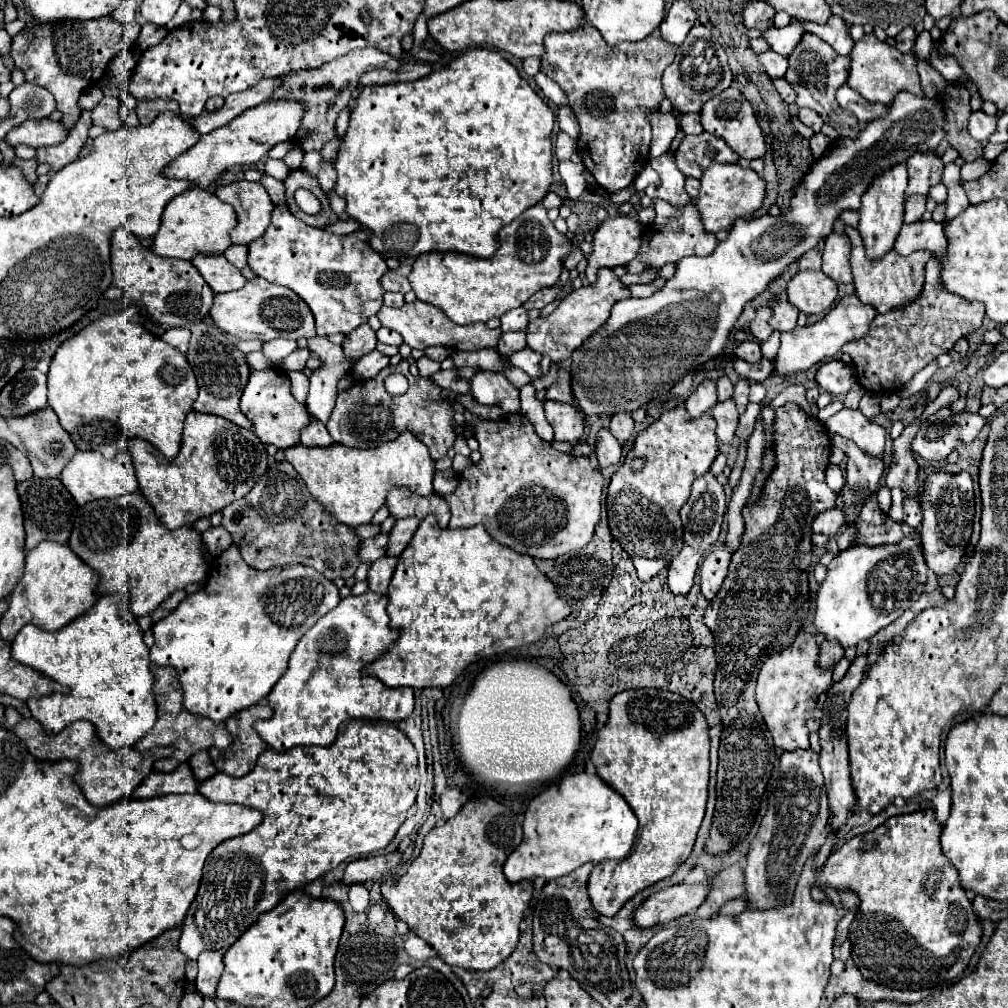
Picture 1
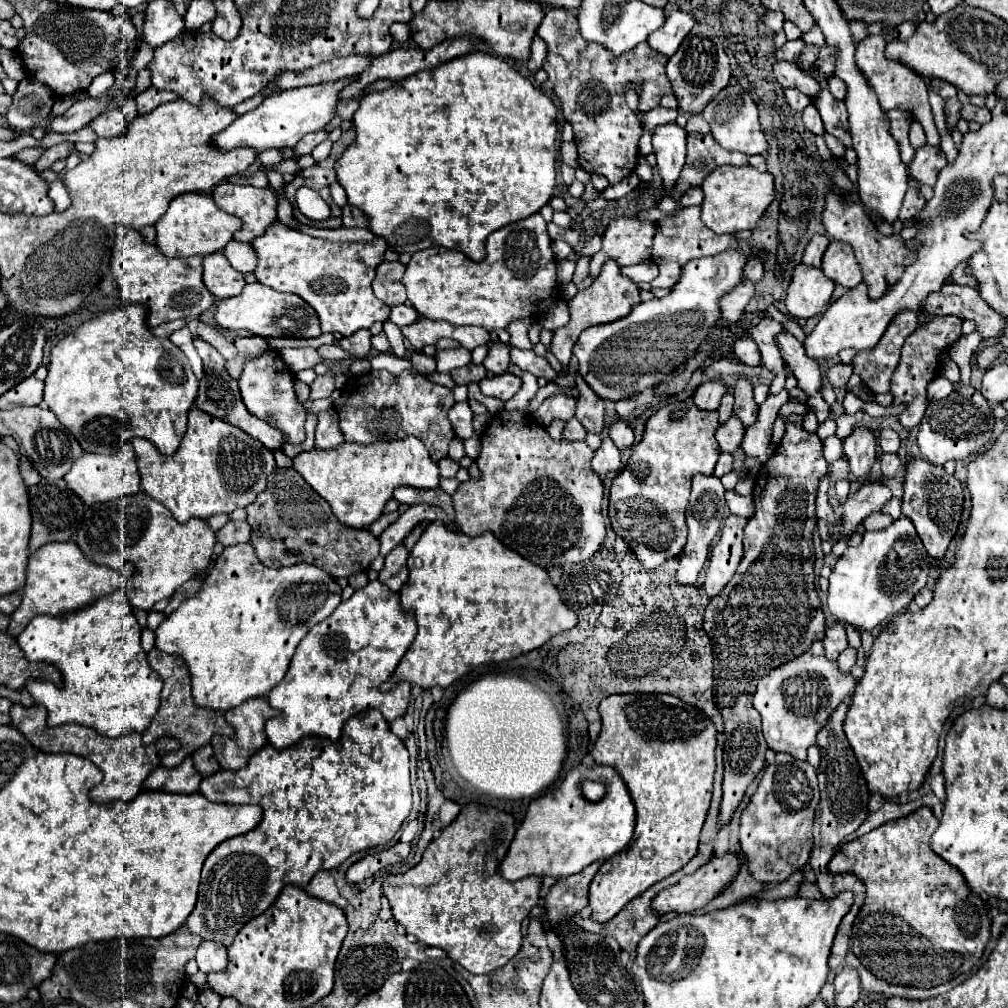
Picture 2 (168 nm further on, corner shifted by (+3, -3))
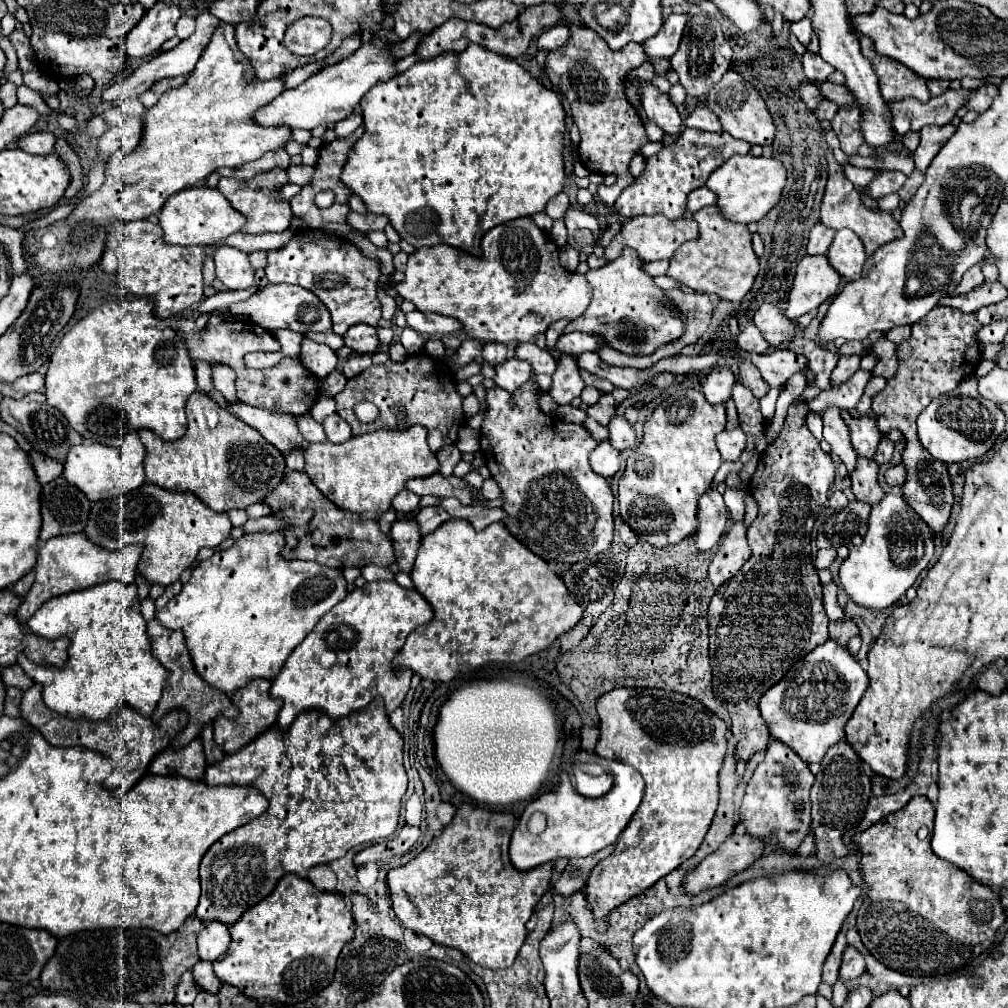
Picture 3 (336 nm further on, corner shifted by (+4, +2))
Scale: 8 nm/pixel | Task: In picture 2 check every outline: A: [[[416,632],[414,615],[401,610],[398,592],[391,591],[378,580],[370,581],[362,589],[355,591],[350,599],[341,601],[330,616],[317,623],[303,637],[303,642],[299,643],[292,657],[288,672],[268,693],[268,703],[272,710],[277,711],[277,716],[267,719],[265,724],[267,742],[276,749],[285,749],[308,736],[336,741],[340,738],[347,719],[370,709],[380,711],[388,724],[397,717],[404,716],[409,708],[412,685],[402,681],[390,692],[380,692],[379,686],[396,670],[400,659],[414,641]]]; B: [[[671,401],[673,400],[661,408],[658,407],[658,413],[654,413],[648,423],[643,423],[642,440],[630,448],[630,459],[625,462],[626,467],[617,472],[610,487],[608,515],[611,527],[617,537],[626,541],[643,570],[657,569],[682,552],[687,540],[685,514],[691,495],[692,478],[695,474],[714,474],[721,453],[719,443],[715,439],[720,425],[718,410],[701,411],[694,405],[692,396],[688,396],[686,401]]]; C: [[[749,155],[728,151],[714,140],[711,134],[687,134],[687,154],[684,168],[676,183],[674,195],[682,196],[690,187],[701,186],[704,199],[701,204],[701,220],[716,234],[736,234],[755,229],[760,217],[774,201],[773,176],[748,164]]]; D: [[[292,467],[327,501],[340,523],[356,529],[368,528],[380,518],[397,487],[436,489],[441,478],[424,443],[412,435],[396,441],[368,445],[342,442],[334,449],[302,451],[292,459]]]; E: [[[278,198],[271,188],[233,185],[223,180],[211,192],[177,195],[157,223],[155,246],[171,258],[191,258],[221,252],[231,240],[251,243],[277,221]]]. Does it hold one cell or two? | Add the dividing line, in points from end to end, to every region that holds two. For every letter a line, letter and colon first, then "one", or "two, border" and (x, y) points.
A: one
B: one
C: two, border (747, 164), (740, 166), (723, 164), (717, 166), (703, 179), (701, 186)
D: one
E: two, border (211, 192), (213, 200), (222, 209), (233, 213), (241, 223), (233, 239)

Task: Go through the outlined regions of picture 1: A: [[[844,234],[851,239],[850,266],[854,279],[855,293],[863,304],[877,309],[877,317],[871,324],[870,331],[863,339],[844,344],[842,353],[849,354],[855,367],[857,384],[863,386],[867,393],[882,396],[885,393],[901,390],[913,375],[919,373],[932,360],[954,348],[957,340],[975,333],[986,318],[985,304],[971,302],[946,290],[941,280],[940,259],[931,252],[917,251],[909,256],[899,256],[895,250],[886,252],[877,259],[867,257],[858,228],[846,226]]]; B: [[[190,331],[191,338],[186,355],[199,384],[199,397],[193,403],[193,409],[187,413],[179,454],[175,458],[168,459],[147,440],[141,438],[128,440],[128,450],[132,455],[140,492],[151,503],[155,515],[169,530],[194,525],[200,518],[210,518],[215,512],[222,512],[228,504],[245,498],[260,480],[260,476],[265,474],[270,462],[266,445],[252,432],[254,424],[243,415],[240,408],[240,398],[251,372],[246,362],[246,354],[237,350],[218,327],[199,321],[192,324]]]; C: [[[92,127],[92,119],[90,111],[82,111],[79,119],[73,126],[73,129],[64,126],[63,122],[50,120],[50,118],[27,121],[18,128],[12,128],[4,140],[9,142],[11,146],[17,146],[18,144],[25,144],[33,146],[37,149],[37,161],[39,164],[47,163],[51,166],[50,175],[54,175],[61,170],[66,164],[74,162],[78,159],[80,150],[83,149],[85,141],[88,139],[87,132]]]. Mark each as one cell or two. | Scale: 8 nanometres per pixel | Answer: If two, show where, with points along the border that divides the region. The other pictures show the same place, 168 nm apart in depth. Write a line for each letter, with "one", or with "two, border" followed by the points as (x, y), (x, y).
A: two, border (932, 256), (923, 267), (921, 291), (898, 307), (878, 313)
B: two, border (193, 409), (219, 415), (237, 425), (251, 429)
C: two, border (70, 129), (64, 140), (58, 143), (43, 145), (37, 149)

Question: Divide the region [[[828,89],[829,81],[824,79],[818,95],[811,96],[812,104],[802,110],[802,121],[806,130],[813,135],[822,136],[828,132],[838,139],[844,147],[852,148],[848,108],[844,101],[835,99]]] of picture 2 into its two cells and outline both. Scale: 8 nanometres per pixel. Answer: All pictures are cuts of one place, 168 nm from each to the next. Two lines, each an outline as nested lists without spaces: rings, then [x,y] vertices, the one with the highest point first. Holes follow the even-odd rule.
[[[822,81],[822,89],[816,96],[811,96],[812,104],[820,112],[825,132],[833,135],[844,147],[852,148],[852,138],[849,130],[848,108],[844,101],[835,99],[834,95],[828,91],[829,81]]]
[[[808,105],[808,107],[802,110],[801,114],[806,130],[810,131],[810,133],[815,136],[822,136],[825,133],[825,127],[822,118],[820,118],[820,112],[818,112],[815,105]]]

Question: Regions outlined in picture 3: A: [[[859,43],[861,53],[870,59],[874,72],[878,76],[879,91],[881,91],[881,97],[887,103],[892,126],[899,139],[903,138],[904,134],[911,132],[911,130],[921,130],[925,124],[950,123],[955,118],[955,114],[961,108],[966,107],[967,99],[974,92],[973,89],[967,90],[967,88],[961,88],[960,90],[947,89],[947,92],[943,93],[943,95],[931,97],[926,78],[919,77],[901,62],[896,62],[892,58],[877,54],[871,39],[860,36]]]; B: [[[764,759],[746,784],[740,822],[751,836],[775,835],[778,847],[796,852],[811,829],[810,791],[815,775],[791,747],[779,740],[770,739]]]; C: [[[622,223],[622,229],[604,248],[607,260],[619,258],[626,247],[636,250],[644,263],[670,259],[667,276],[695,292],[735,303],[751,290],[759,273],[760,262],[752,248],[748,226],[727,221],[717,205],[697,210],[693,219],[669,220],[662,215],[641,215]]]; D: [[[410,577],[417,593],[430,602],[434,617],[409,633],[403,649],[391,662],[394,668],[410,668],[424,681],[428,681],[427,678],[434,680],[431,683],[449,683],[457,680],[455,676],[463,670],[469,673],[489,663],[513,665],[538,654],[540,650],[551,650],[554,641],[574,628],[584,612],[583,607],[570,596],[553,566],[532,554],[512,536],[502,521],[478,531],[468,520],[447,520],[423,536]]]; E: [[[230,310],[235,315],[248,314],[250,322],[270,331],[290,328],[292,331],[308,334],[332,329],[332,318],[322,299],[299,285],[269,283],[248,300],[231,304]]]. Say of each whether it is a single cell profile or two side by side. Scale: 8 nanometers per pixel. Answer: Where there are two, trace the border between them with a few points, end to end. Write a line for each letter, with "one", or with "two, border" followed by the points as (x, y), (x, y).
A: two, border (931, 98), (921, 101), (915, 97), (907, 96), (891, 100), (887, 103)
B: one
C: two, border (693, 217), (697, 225), (698, 237), (685, 241), (670, 258)
D: one
E: one

